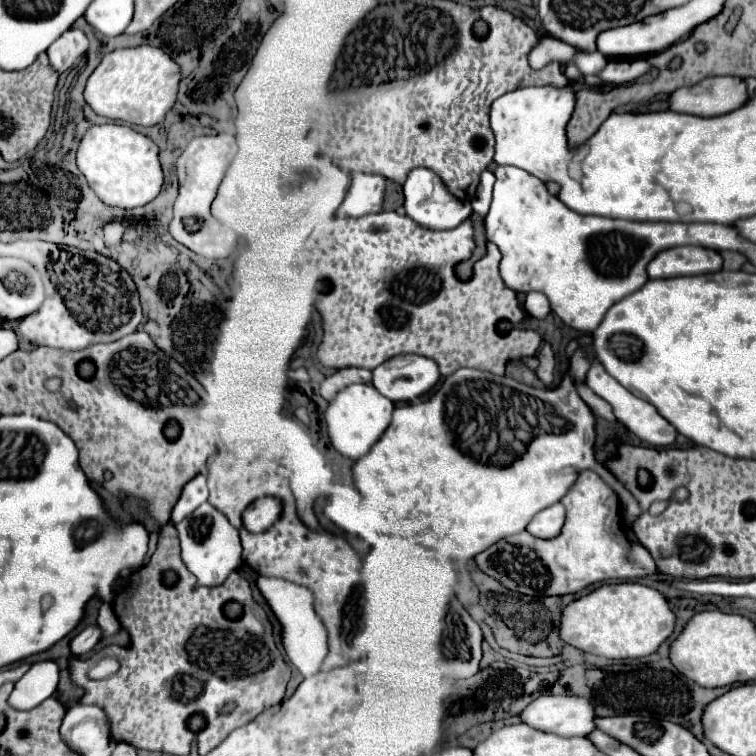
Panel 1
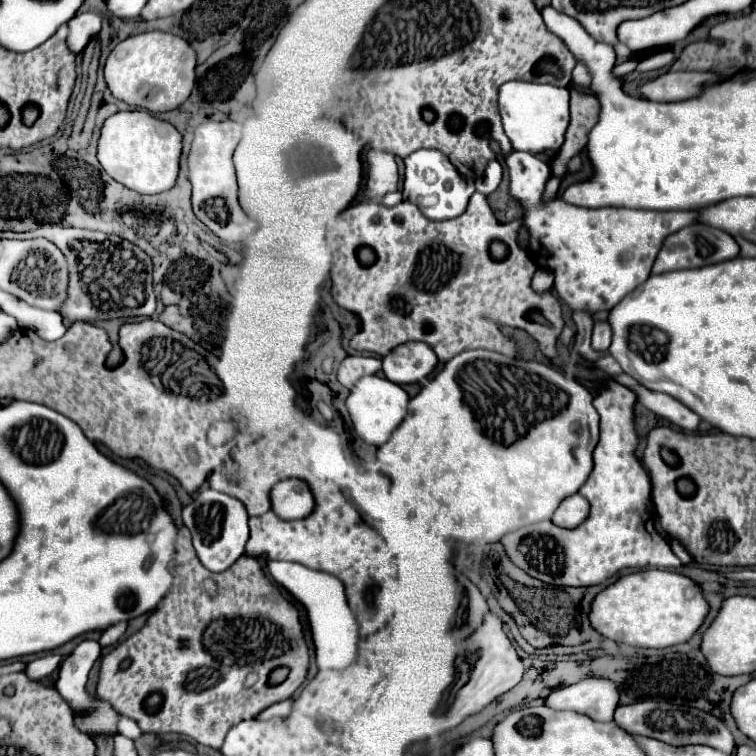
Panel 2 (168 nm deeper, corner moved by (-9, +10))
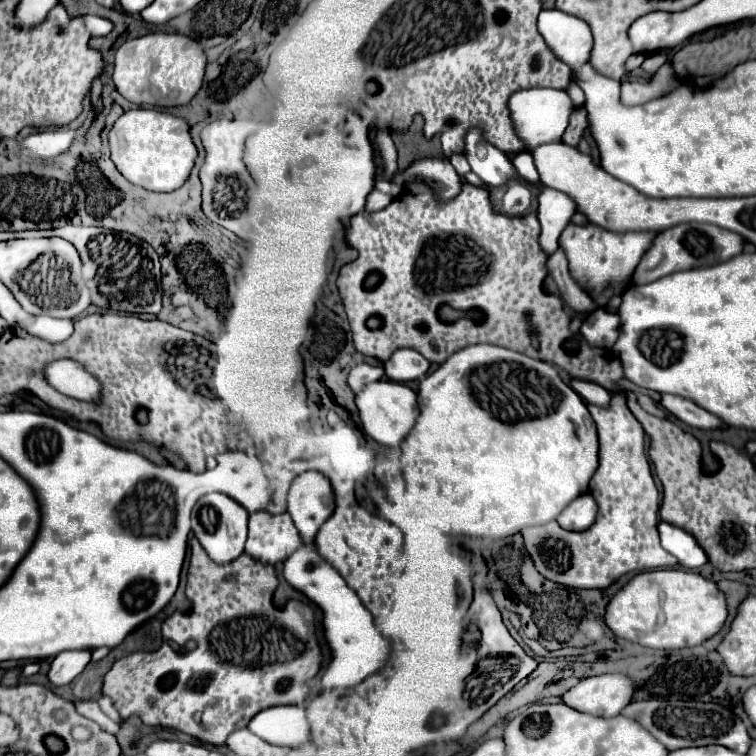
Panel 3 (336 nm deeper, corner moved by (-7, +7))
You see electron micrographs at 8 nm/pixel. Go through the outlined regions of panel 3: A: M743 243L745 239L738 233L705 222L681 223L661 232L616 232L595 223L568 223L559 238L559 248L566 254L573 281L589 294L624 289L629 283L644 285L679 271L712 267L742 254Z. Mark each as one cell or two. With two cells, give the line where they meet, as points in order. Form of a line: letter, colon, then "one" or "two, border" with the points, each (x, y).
A: two, border (657, 232), (653, 241), (638, 261), (630, 279), (631, 282)

